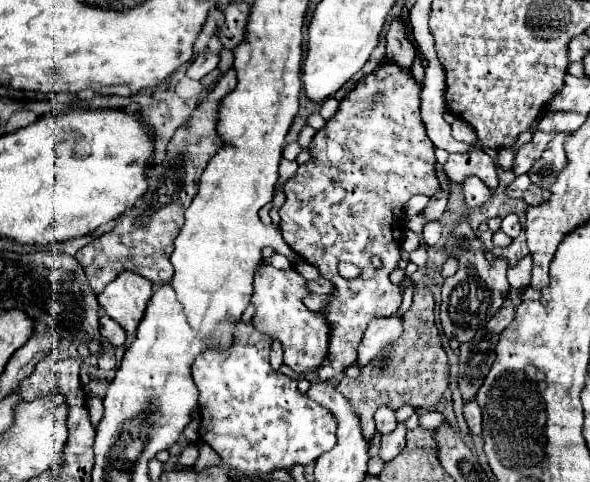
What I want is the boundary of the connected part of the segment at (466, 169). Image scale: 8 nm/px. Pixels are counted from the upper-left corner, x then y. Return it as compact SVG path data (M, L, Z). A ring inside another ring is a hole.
M472 150L468 154L450 154L448 162L444 164L444 170L450 180L466 180L468 176L478 176L492 190L498 186L496 164L484 150Z

